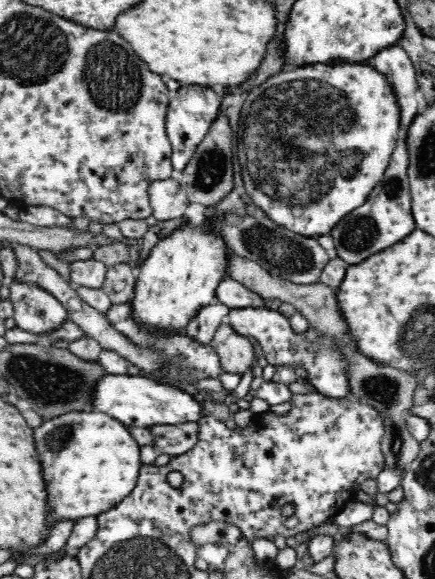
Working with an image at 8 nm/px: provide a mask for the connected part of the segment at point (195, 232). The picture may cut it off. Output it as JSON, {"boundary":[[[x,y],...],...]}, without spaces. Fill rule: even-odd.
{"boundary":[[[200,226],[176,228],[168,239],[139,262],[140,273],[129,301],[133,324],[152,334],[156,340],[182,334],[202,309],[215,302],[214,291],[225,277],[229,253],[220,239],[209,235]]]}

